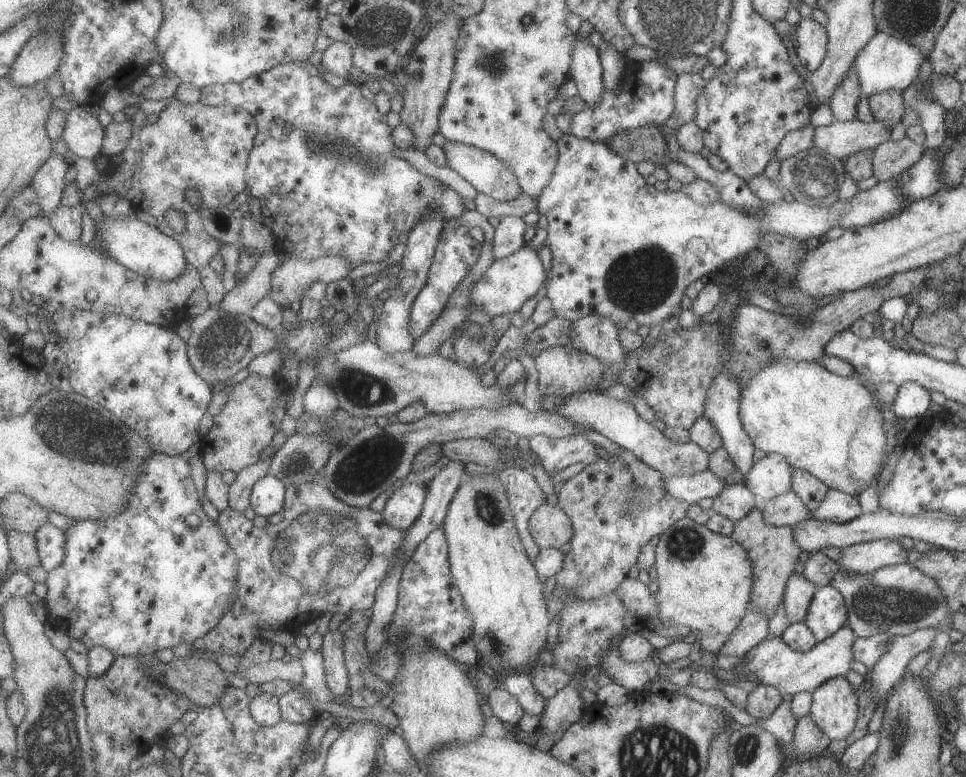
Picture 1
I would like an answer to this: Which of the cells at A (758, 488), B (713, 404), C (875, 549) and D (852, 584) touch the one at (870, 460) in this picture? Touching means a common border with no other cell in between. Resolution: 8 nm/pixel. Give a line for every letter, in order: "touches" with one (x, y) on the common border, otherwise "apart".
A: touches (782, 458)
B: touches (740, 421)
C: apart
D: apart

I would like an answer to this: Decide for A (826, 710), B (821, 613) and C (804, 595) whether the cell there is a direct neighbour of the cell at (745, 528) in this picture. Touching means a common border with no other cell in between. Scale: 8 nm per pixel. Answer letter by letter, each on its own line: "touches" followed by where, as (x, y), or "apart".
A: apart
B: apart
C: touches (784, 587)

